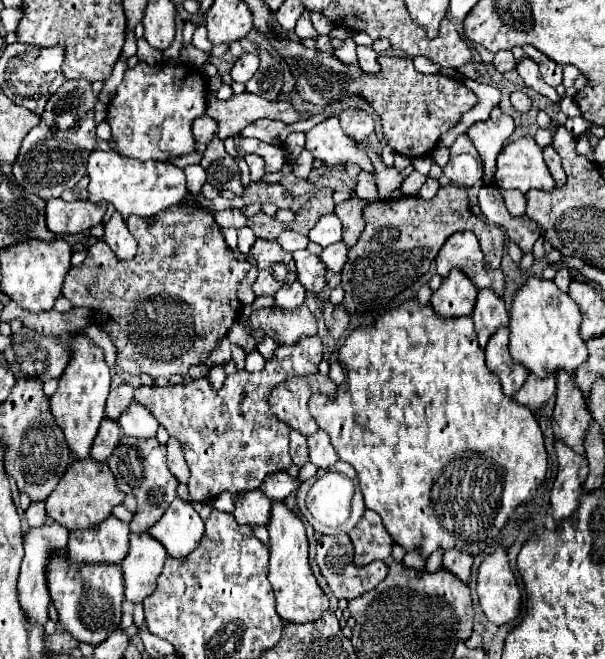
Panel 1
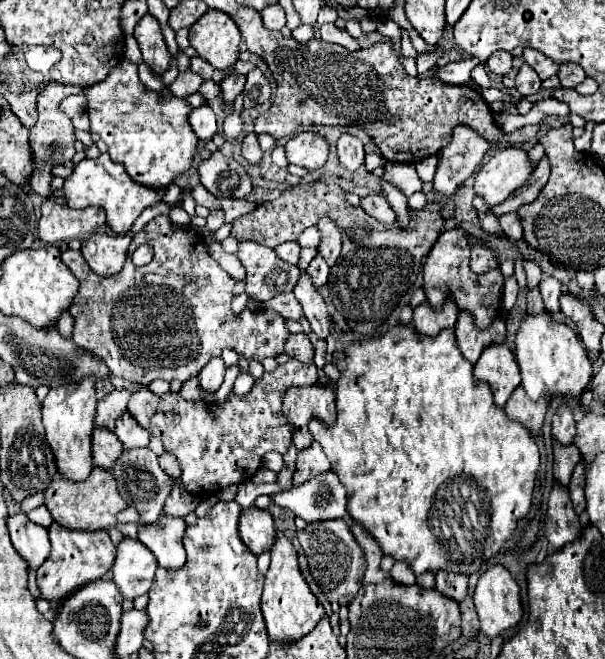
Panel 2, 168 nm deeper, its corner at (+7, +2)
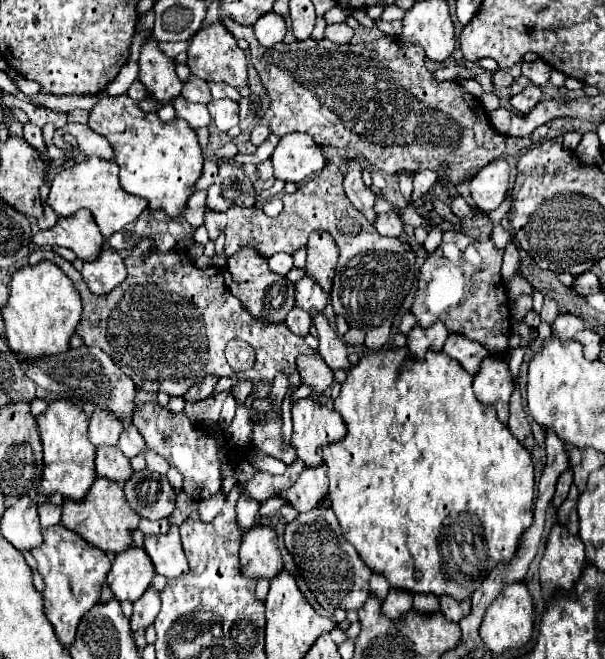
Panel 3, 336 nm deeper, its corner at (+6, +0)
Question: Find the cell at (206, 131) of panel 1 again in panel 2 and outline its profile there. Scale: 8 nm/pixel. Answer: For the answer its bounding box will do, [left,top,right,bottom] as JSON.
[190,106,218,140]

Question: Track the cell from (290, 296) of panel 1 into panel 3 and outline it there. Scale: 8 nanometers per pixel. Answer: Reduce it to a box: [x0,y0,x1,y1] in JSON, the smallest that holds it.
[285,308,311,336]

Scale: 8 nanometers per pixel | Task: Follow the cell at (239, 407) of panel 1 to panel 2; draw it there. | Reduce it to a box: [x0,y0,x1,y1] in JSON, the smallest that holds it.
[128,360,318,498]

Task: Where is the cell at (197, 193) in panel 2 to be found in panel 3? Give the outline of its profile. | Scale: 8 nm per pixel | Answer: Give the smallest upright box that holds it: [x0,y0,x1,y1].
[205,210,227,240]

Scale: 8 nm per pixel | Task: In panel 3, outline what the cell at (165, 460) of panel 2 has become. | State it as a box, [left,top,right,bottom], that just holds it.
[143,450,169,474]

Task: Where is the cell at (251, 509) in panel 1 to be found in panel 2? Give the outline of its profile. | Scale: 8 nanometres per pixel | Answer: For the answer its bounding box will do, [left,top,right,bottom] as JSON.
[238,506,276,556]

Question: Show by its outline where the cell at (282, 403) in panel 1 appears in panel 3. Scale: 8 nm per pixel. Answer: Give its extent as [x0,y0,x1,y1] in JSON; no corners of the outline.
[291,398,347,468]

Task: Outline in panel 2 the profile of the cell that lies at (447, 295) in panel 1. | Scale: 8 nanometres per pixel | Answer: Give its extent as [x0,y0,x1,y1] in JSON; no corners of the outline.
[414,296,458,336]

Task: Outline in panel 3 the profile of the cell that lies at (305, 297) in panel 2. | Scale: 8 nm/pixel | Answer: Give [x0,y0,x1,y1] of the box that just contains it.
[313,314,351,372]

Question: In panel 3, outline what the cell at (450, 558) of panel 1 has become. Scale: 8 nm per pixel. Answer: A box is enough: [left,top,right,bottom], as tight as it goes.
[441,596,471,624]

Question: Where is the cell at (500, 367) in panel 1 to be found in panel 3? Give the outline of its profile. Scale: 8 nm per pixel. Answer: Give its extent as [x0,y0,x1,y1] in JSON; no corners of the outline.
[473,356,515,424]

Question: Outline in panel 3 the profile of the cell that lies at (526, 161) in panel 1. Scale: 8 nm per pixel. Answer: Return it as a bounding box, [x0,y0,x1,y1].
[469,160,511,212]

